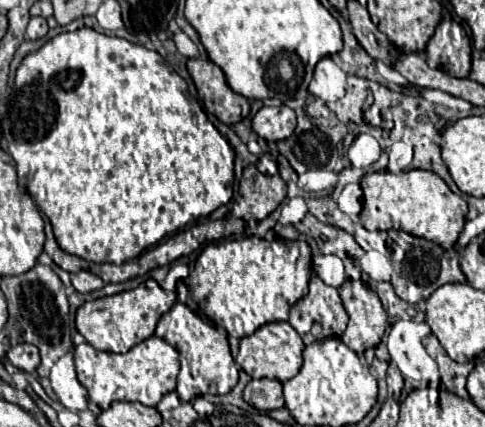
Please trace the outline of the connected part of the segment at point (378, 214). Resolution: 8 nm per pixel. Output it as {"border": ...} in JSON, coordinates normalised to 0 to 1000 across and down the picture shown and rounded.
{"border":[[[852,396],[827,405],[757,405],[744,419],[748,443],[748,489],[744,489],[744,527],[757,541],[802,541],[827,536],[843,550],[885,560],[913,583],[930,583],[942,569],[942,555],[955,541],[963,508],[963,475],[951,457],[938,457],[893,400]]]}

